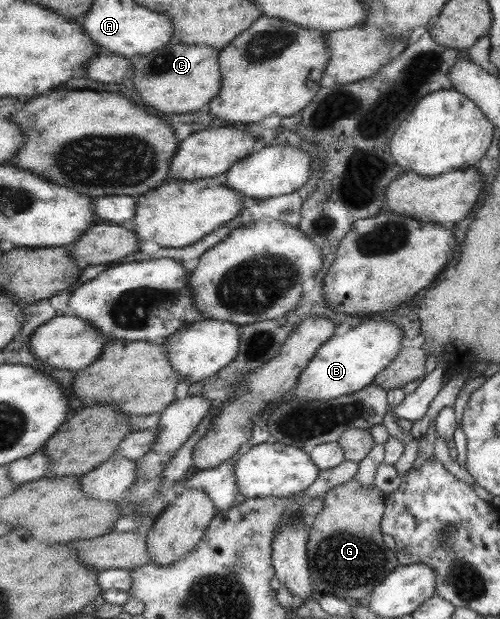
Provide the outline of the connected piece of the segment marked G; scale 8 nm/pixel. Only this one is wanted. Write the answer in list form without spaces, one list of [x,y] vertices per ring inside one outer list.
[[[355,479],[325,493],[322,511],[308,525],[309,541],[306,543],[311,587],[315,585],[320,596],[337,593],[333,597],[342,600],[367,597],[377,581],[382,581],[397,567],[395,553],[377,541],[377,525],[386,507],[383,495],[374,485],[369,490],[361,488]]]

